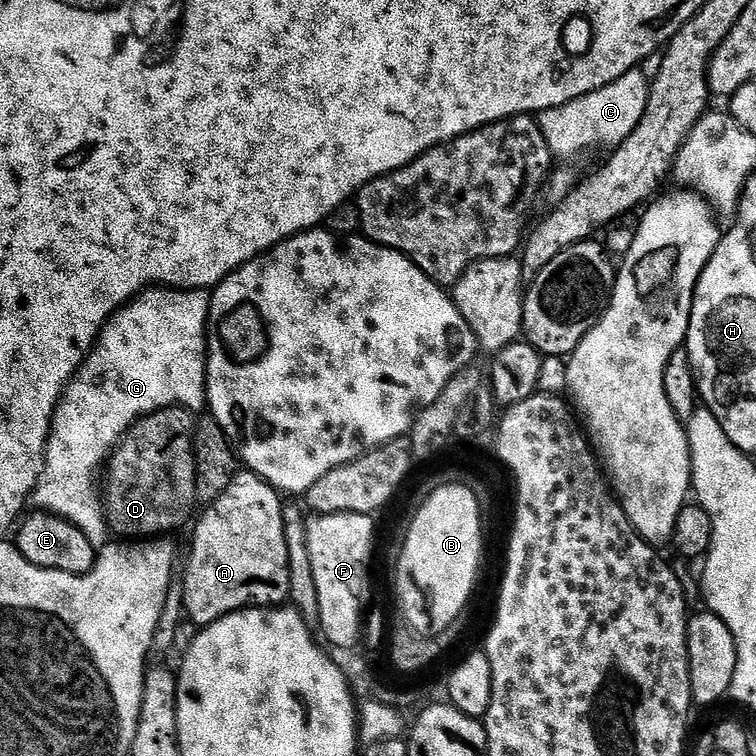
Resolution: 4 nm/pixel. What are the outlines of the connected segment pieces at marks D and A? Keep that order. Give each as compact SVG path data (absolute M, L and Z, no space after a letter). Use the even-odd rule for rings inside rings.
M173 406L171 408L159 408L157 412L151 412L148 416L143 416L141 420L136 421L128 433L124 435L124 439L120 441L118 447L113 451L110 457L110 467L108 472L108 492L106 488L106 515L108 517L108 526L113 533L116 532L120 538L160 538L164 532L172 532L175 528L180 528L188 519L191 521L192 507L197 507L198 501L196 498L196 449L194 447L194 437L196 435L197 421L192 420L193 413L187 408Z
M247 470L237 471L234 482L217 500L203 509L204 513L195 521L196 533L192 536L192 553L188 556L188 569L182 572L184 578L184 611L187 619L197 626L207 626L215 620L220 620L223 616L229 616L232 612L239 612L253 606L280 606L289 599L290 590L290 566L288 565L288 551L286 550L286 534L284 533L284 504L282 496L277 489L268 484L255 472Z

